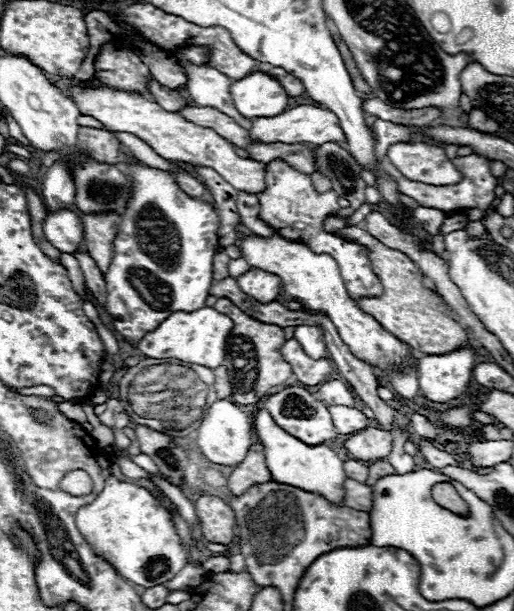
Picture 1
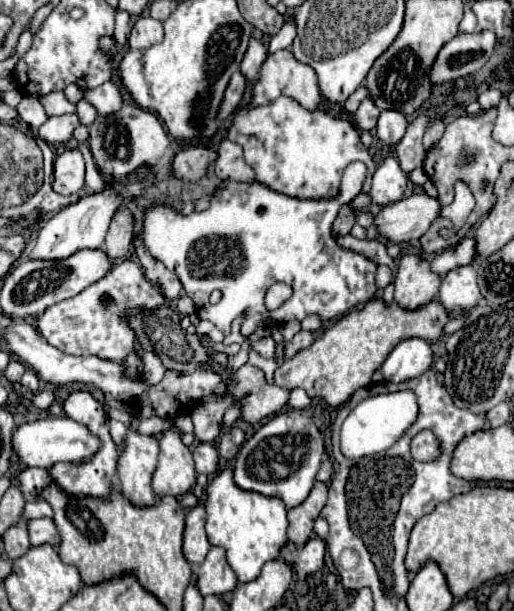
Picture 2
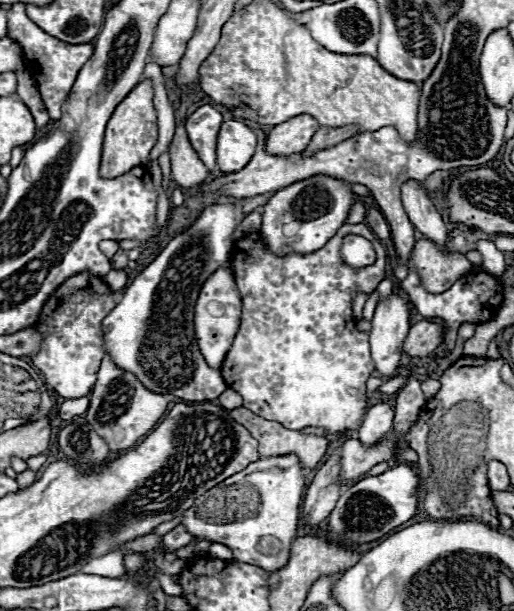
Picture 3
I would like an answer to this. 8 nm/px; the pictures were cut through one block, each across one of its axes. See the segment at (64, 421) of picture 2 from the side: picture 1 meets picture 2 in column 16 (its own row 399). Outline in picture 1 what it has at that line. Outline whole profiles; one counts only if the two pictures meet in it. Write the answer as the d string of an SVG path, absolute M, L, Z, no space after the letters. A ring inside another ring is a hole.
M470 346L444 356L424 356L418 366L420 392L424 398L444 404L462 396L472 378L476 354Z

